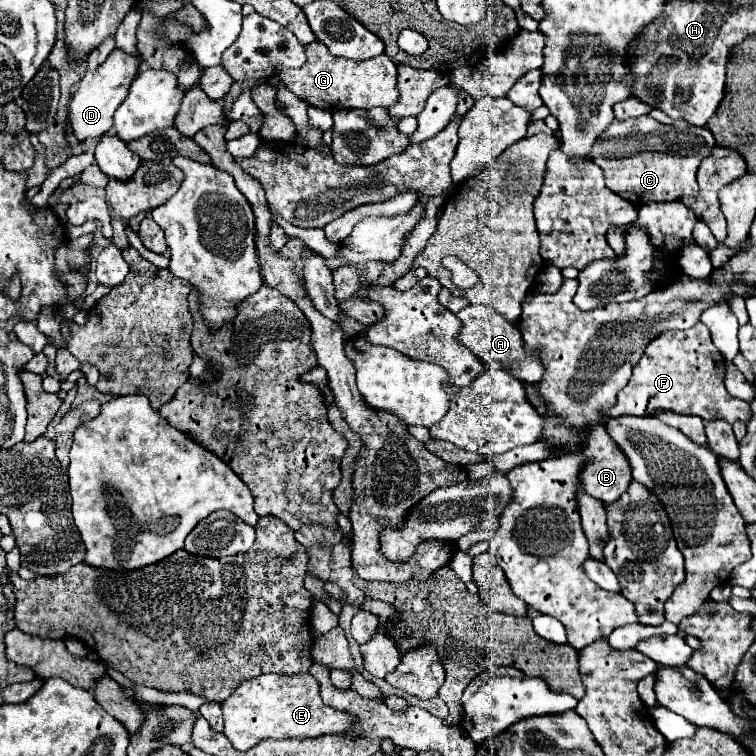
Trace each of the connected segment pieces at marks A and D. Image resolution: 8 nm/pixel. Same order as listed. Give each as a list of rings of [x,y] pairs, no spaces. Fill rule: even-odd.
[[[467,305],[463,311],[457,313],[457,317],[461,319],[461,331],[457,337],[459,343],[471,349],[471,353],[479,361],[483,361],[487,367],[501,367],[511,377],[525,381],[525,383],[537,383],[539,377],[543,377],[543,365],[539,357],[523,349],[523,343],[521,343],[523,339],[521,339],[519,329],[513,323],[507,323],[505,317],[481,305]]]
[[[113,49],[113,53],[107,57],[107,61],[101,67],[97,67],[91,73],[85,73],[85,77],[79,81],[79,87],[69,101],[65,133],[71,133],[77,143],[107,135],[113,127],[113,113],[123,103],[123,99],[129,93],[129,85],[137,77],[139,63],[143,63],[139,55],[133,57],[133,55],[123,53],[121,49]]]

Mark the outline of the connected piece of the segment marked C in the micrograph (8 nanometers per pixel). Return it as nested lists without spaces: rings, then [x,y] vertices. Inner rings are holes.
[[[643,115],[639,119],[613,119],[611,125],[595,139],[595,145],[591,149],[591,161],[597,163],[603,173],[607,187],[623,197],[625,201],[631,201],[633,205],[641,207],[651,201],[679,201],[683,197],[697,197],[699,187],[695,173],[703,161],[711,153],[715,145],[715,137],[705,127],[675,127],[675,125],[663,125],[651,119],[649,115]]]

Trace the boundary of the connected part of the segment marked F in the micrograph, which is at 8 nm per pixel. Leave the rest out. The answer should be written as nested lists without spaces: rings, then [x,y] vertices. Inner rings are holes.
[[[695,323],[685,331],[663,331],[647,345],[641,361],[633,367],[629,383],[619,391],[615,407],[605,417],[619,417],[619,413],[651,415],[661,409],[679,415],[697,415],[703,421],[725,419],[727,423],[747,423],[751,419],[751,407],[727,393],[723,383],[725,367],[727,361],[713,345],[709,329],[703,323]]]

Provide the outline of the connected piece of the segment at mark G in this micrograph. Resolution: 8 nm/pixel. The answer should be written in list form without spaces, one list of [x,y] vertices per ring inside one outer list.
[[[313,41],[305,45],[307,61],[299,69],[283,69],[279,79],[291,89],[299,99],[307,101],[313,107],[327,109],[331,113],[341,109],[375,109],[389,107],[397,101],[397,67],[395,63],[379,55],[367,61],[353,61],[335,57],[321,41]]]

